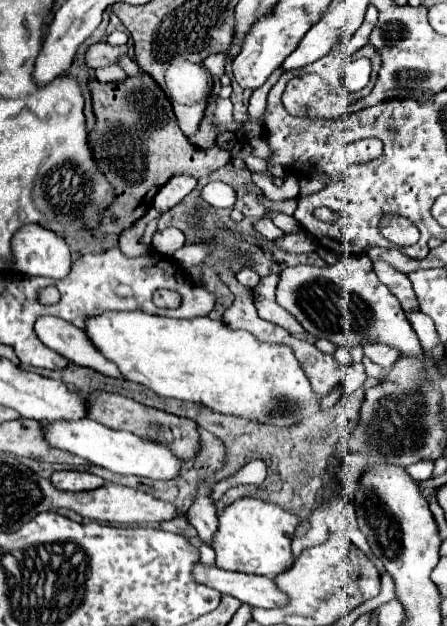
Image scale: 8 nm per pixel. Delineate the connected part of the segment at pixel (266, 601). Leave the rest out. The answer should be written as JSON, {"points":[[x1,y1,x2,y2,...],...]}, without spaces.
{"points":[[200,562,194,566,194,578,210,588,216,588,220,594,234,596,240,602,250,604,250,606,282,608,288,604,288,596,282,590,278,590,272,578,228,572,216,566,208,568]]}

